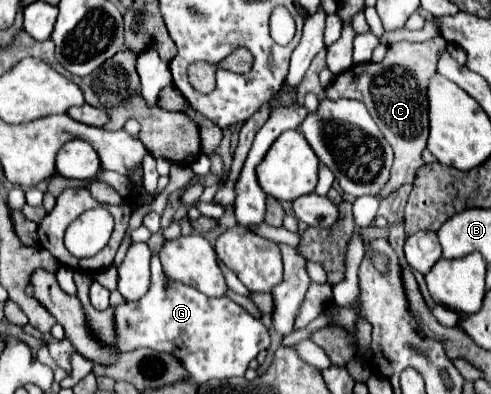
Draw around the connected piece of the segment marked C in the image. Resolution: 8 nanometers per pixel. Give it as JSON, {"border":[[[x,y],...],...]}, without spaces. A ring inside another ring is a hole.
{"border":[[[431,38],[419,44],[409,44],[409,42],[391,44],[383,62],[355,64],[343,74],[335,76],[331,86],[325,88],[325,96],[331,100],[339,100],[339,98],[361,100],[367,106],[371,118],[383,130],[385,138],[389,140],[395,152],[389,184],[381,190],[379,198],[387,198],[403,184],[413,184],[417,170],[423,166],[421,152],[425,150],[427,136],[429,136],[427,82],[429,82],[429,76],[433,76],[437,70],[437,56],[441,54],[443,46],[445,42],[441,38]],[[397,80],[401,80],[403,86],[397,84]]]}

